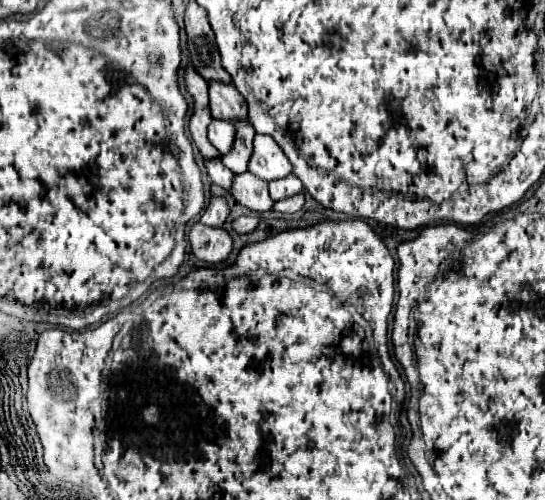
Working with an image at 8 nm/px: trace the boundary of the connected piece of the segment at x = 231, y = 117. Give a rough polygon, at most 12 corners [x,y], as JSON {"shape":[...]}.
{"shape":[[210,85],[210,111],[228,123],[248,121],[234,85]]}

